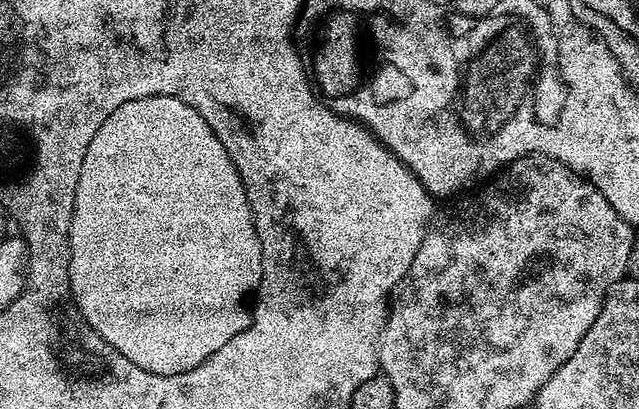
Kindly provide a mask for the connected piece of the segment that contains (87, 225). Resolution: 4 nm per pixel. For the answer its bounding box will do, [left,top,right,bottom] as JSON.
[69,97,263,375]

